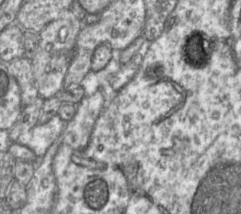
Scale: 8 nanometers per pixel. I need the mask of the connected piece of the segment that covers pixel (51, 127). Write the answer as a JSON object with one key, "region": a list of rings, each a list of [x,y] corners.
{"region":[[[57,114],[48,122],[38,123],[29,132],[22,134],[16,143],[29,147],[37,158],[42,158],[50,145],[62,134],[65,123]]]}

